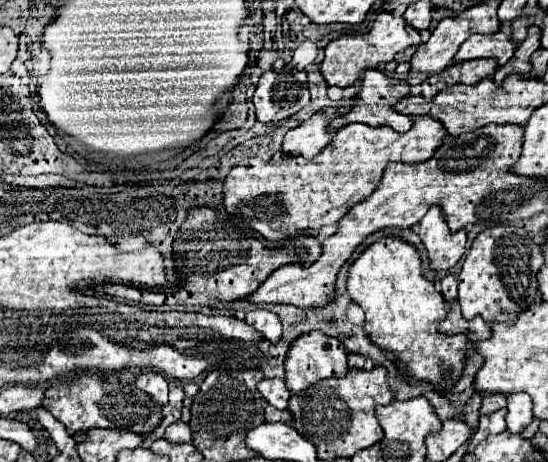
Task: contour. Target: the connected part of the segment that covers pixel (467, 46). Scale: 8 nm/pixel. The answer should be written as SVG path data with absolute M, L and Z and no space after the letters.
M504 31L492 33L492 35L472 35L466 39L456 53L452 63L462 63L462 61L472 61L472 59L486 59L494 57L498 59L500 65L506 65L508 59L514 53L514 43Z

